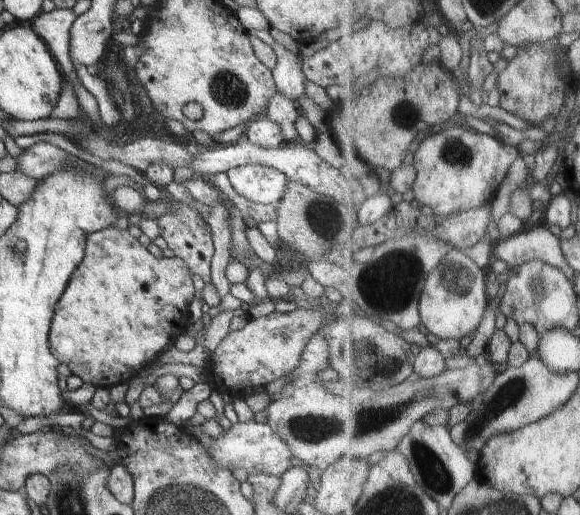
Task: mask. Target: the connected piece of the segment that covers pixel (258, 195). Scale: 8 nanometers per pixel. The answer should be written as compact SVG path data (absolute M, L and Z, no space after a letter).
M245 164L226 171L233 189L248 200L263 204L279 204L288 184L288 177L278 169Z

